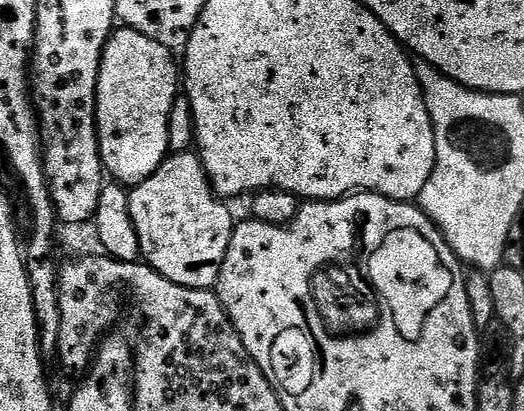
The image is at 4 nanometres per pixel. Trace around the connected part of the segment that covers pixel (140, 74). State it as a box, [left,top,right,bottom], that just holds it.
[95,26,179,185]

